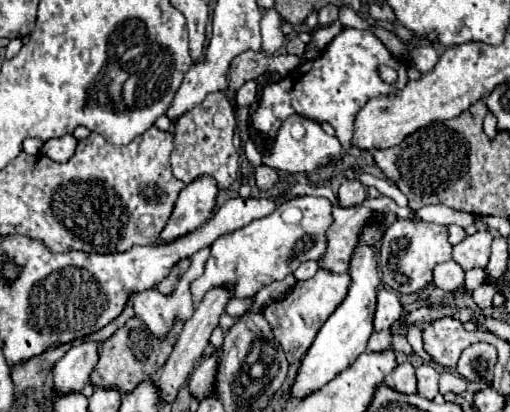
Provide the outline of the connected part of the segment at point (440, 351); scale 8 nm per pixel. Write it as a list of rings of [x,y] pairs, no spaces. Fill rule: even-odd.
[[[450,316],[430,322],[422,332],[424,348],[434,358],[434,362],[438,362],[442,366],[452,366],[452,368],[456,366],[460,352],[468,344],[480,342],[482,338],[486,342],[490,342],[490,336],[494,338],[494,334],[490,334],[490,332],[480,332],[480,330],[466,332],[462,328],[462,322],[456,318],[450,318]]]

